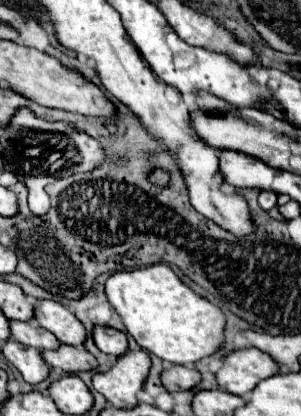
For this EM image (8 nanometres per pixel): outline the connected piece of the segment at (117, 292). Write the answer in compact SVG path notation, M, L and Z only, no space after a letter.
M166 264L114 272L106 280L104 292L110 306L122 318L128 334L140 344L142 350L162 360L192 366L204 356L214 354L222 344L224 314L182 284Z

